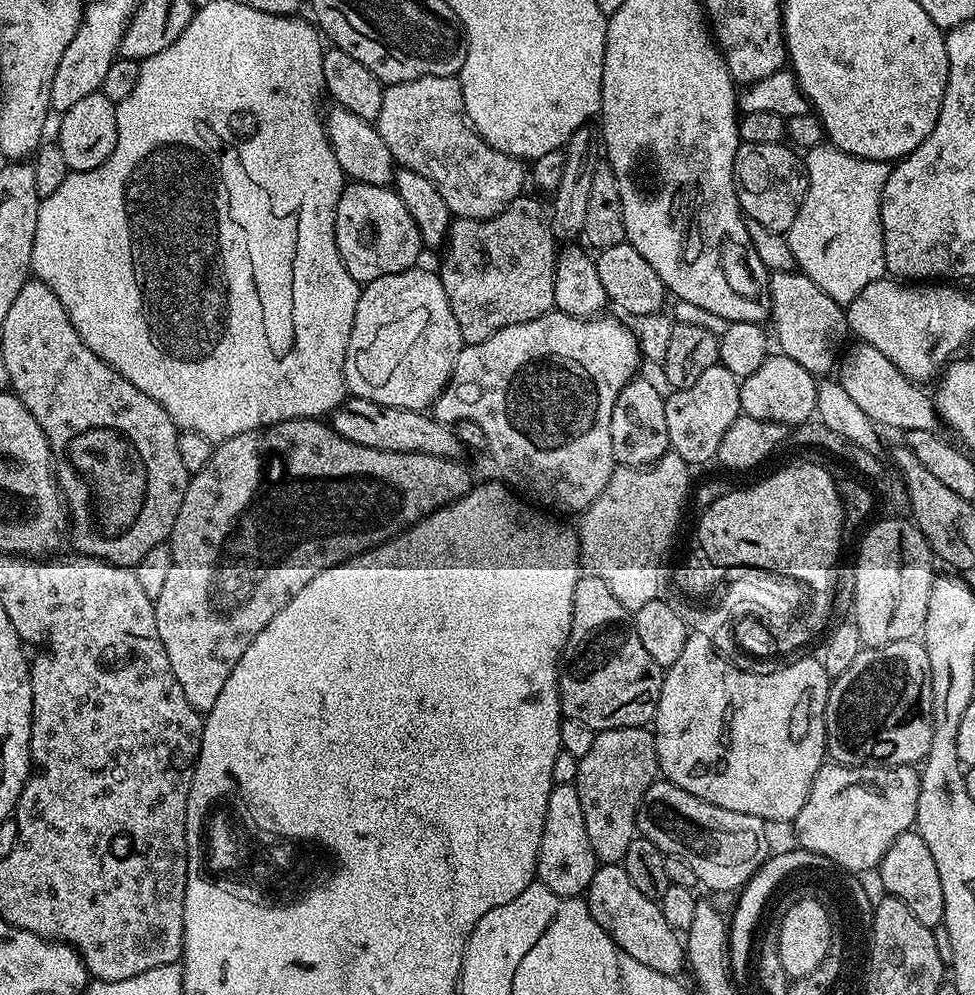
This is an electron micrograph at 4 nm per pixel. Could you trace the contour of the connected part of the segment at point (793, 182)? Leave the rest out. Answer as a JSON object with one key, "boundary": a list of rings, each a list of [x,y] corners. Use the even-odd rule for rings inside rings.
{"boundary":[[[784,142],[764,145],[741,143],[734,158],[734,178],[740,210],[748,220],[766,226],[766,230],[787,233],[804,201],[808,174],[805,161],[801,157],[799,160],[795,154]]]}

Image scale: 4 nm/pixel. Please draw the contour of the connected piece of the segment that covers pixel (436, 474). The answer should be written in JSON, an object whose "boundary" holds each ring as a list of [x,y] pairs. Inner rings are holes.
{"boundary":[[[320,418],[306,420],[283,420],[281,424],[272,424],[269,428],[255,428],[246,434],[238,434],[229,440],[219,441],[213,447],[210,462],[202,466],[202,470],[191,473],[186,494],[182,498],[182,507],[178,509],[178,518],[174,518],[174,530],[166,543],[172,552],[170,570],[166,574],[166,583],[162,585],[162,594],[156,599],[156,621],[158,622],[158,638],[162,646],[166,646],[166,658],[170,658],[170,670],[174,670],[174,678],[178,678],[178,686],[182,686],[182,694],[186,694],[186,702],[194,706],[194,710],[207,714],[218,702],[218,694],[222,694],[222,686],[226,686],[226,678],[230,678],[230,670],[238,666],[238,658],[246,654],[246,646],[274,622],[274,614],[278,614],[292,601],[294,594],[302,590],[302,586],[310,586],[322,570],[330,566],[344,564],[369,552],[370,549],[385,540],[409,529],[432,512],[460,500],[474,487],[474,479],[460,465],[459,459],[447,460],[434,458],[430,454],[414,454],[413,452],[387,452],[374,450],[370,446],[358,446],[358,442],[350,442],[342,438],[332,429],[331,423]]]}

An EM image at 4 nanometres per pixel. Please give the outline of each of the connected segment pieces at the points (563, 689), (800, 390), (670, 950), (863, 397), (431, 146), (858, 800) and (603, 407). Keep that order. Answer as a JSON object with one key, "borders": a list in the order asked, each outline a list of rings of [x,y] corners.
{"borders":[[[[581,575],[574,590],[574,614],[564,655],[560,658],[560,711],[564,716],[586,722],[595,732],[611,728],[642,728],[656,719],[658,702],[662,694],[665,669],[650,658],[650,653],[638,642],[638,634],[632,625],[632,616],[610,594],[610,586],[602,578]]],[[[772,354],[754,374],[740,380],[740,410],[743,415],[785,426],[807,424],[816,416],[818,380],[798,362],[783,354]]],[[[623,863],[600,864],[597,867],[586,893],[586,903],[594,922],[598,922],[598,926],[602,926],[602,930],[606,930],[606,934],[610,934],[610,938],[614,938],[616,945],[622,950],[626,950],[626,954],[630,954],[630,958],[642,962],[642,966],[650,966],[650,970],[658,970],[658,974],[679,977],[680,971],[685,971],[685,941],[670,926],[670,922],[666,922],[666,918],[662,918],[659,903],[646,898],[646,894],[642,894],[642,890],[638,890],[634,886],[634,882],[630,882]]],[[[864,341],[853,345],[849,345],[846,353],[839,359],[836,378],[846,394],[865,411],[872,421],[879,427],[900,429],[901,432],[907,432],[910,429],[935,429],[939,425],[940,419],[935,401],[929,395],[927,397],[915,381],[904,376],[886,354]]],[[[427,76],[414,78],[410,82],[387,85],[382,94],[382,110],[378,110],[378,118],[374,123],[382,134],[382,142],[386,142],[386,150],[390,150],[392,159],[397,165],[422,174],[422,178],[430,178],[430,182],[434,182],[434,190],[442,194],[442,199],[446,201],[446,206],[452,211],[453,217],[461,220],[485,220],[497,216],[525,191],[525,161],[518,160],[502,150],[494,150],[494,146],[486,143],[468,123],[464,115],[464,99],[457,77]]],[[[826,762],[814,774],[810,794],[798,810],[794,821],[796,843],[806,852],[824,856],[838,867],[853,874],[863,874],[879,869],[886,850],[902,833],[909,831],[916,823],[916,803],[920,789],[919,771],[911,764],[894,766],[853,766]]],[[[553,310],[530,322],[518,322],[514,326],[506,326],[490,338],[486,338],[486,342],[465,344],[458,354],[458,362],[454,366],[450,382],[432,403],[430,409],[431,416],[439,424],[452,426],[457,420],[478,422],[478,426],[482,426],[482,434],[486,434],[487,455],[492,455],[492,460],[496,463],[497,470],[500,471],[499,479],[505,485],[515,489],[517,493],[523,494],[529,501],[535,502],[541,509],[551,510],[556,514],[564,514],[560,512],[583,514],[592,505],[594,498],[598,498],[598,494],[606,490],[606,482],[610,482],[612,469],[617,467],[616,455],[610,438],[610,418],[614,414],[614,402],[618,402],[618,394],[622,394],[624,387],[637,375],[636,367],[642,364],[642,357],[637,333],[631,327],[628,329],[620,320],[604,319],[579,320],[577,316],[568,316],[564,312]]]]}

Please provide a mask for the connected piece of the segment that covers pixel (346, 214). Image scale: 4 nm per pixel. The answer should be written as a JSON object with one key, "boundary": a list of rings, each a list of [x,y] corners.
{"boundary":[[[345,183],[336,207],[336,241],[346,270],[361,286],[386,274],[417,267],[416,259],[422,253],[418,226],[391,187]]]}

